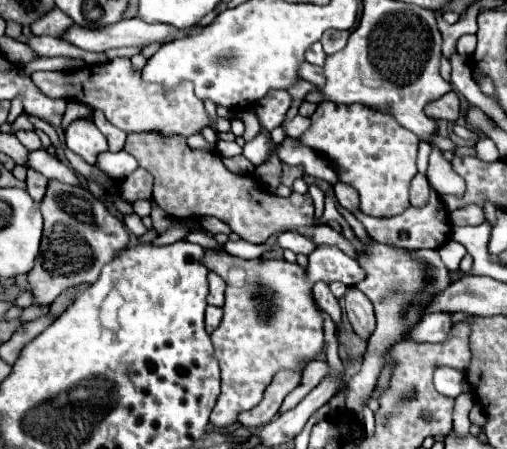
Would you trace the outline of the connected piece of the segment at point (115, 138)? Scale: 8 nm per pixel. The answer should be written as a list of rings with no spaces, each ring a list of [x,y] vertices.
[[[93,112],[93,122],[95,122],[95,126],[105,134],[105,138],[109,140],[109,150],[111,150],[111,152],[123,150],[125,140],[127,140],[127,134],[125,134],[123,130],[119,130],[119,128],[115,128],[113,124],[105,122],[105,118],[101,116],[101,112]]]

